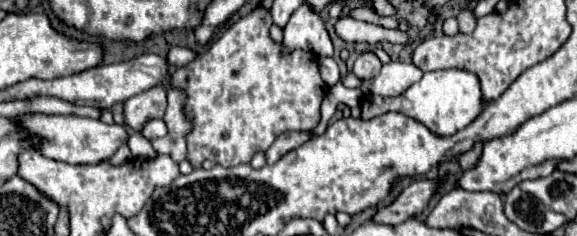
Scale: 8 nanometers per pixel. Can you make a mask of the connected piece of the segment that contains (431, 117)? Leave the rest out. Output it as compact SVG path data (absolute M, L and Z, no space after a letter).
M448 68L448 70L424 72L424 76L416 84L412 84L404 94L394 96L394 98L382 98L382 96L372 96L372 94L364 96L362 118L370 120L384 112L404 112L406 116L426 124L426 128L430 128L438 136L450 136L466 128L482 112L482 106L484 106L484 100L482 100L478 76L468 70Z

